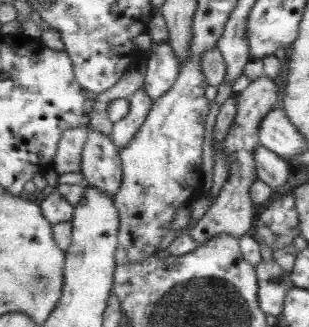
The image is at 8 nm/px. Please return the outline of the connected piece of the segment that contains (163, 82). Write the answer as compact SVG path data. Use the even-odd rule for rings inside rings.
M168 40L152 43L150 50L150 55L145 57L147 69L143 88L146 90L146 96L154 102L174 86L180 63L176 60Z

